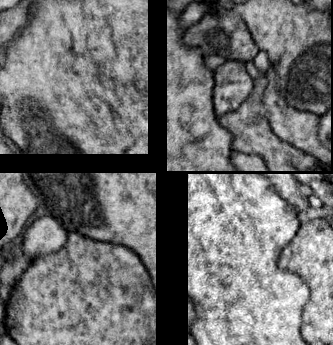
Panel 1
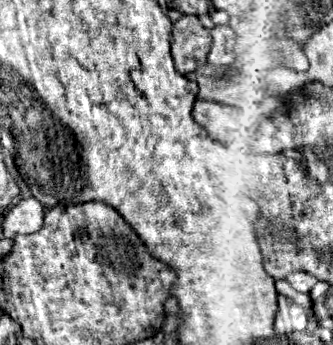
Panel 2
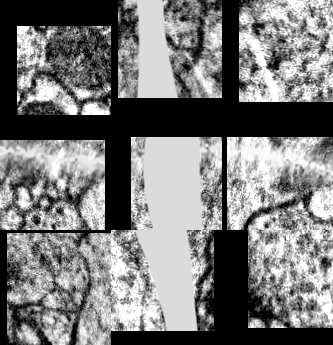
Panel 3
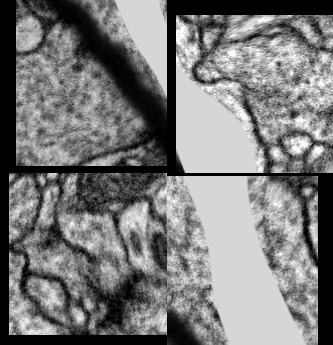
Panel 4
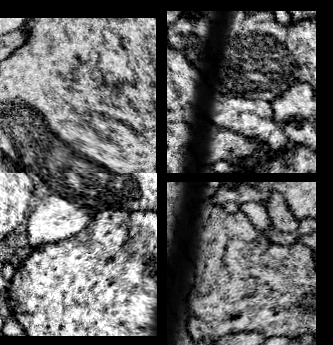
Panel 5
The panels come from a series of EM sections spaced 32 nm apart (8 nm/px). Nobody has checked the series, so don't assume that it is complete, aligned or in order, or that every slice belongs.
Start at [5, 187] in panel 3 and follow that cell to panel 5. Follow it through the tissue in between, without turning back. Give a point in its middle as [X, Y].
[286, 224]

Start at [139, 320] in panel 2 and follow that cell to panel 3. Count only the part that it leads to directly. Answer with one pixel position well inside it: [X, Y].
[305, 246]

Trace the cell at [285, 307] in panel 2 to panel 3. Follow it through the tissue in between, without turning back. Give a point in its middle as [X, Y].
[57, 330]

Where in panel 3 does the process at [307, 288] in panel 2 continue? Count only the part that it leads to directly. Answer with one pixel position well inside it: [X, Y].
[63, 302]

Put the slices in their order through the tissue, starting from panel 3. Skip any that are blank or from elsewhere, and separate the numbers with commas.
3, 1, 5, 4, 2

